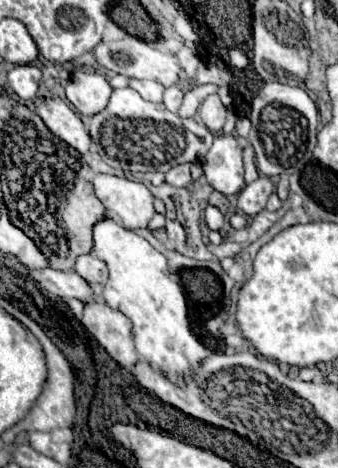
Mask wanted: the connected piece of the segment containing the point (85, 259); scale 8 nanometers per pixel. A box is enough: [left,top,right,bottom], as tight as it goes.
[75,254,107,284]

